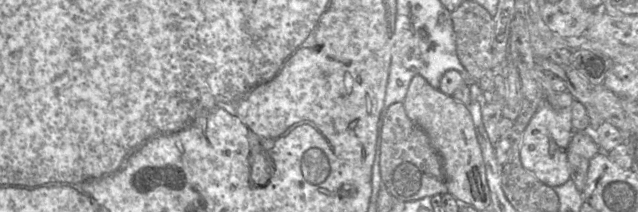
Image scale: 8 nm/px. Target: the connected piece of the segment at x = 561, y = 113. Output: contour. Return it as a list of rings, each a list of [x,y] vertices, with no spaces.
[[[543,101],[527,125],[520,148],[523,167],[545,185],[554,188],[565,184],[570,178],[567,150],[575,130],[571,123],[571,105],[553,108]]]

